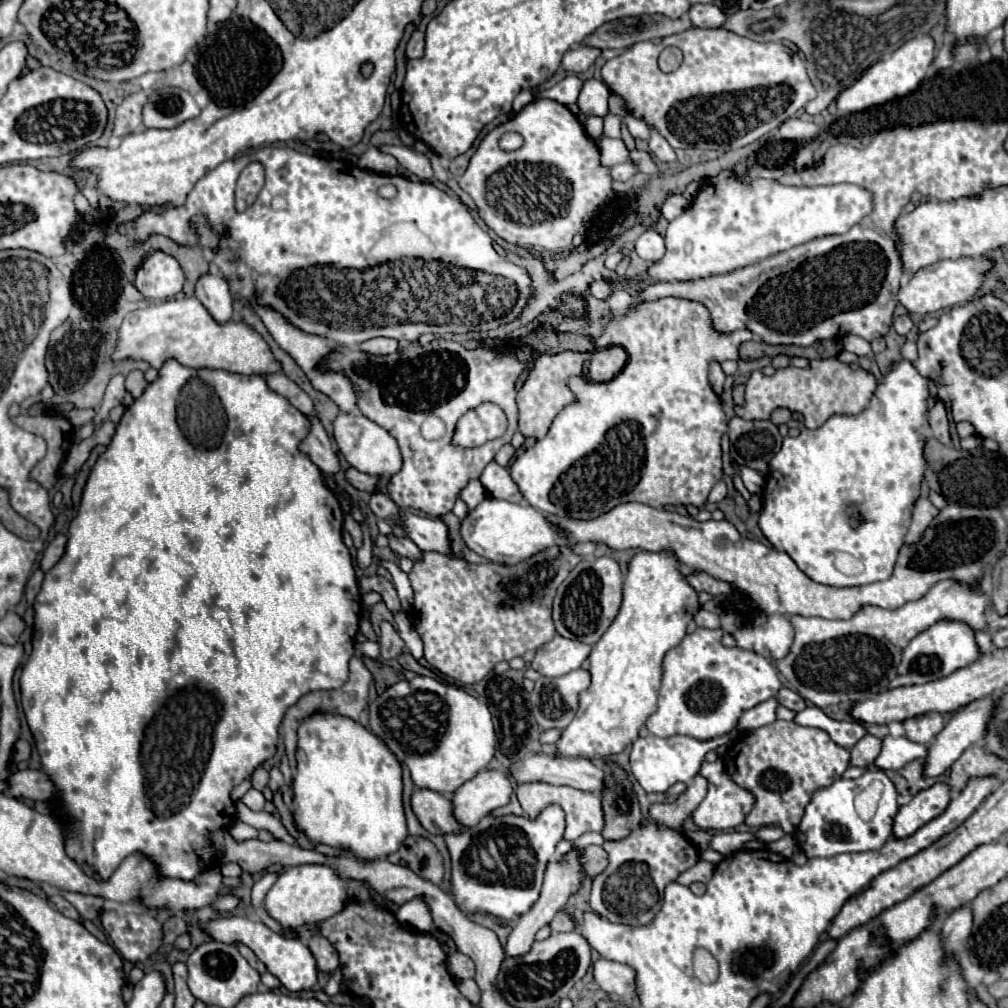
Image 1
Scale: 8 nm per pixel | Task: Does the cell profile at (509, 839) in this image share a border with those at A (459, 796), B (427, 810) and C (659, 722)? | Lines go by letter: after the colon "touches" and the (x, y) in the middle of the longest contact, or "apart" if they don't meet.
A: touches (478, 821)
B: touches (454, 831)
C: apart

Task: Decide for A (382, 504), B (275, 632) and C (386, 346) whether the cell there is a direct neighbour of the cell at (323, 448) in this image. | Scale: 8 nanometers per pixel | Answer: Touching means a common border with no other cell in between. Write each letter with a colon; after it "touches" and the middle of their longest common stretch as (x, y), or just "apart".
A: apart
B: touches (304, 453)
C: apart

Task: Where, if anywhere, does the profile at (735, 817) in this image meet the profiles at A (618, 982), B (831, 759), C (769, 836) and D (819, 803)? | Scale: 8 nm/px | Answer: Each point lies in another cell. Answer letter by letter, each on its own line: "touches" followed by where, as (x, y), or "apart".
A: apart
B: touches (740, 786)
C: apart
D: apart

